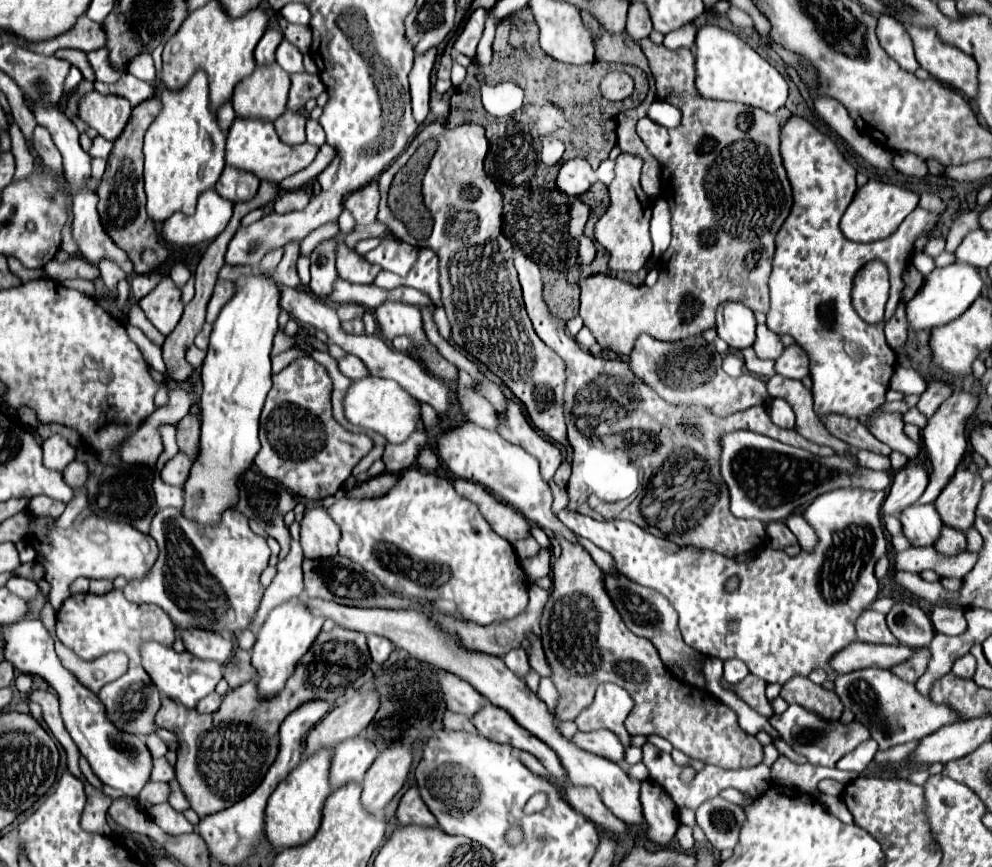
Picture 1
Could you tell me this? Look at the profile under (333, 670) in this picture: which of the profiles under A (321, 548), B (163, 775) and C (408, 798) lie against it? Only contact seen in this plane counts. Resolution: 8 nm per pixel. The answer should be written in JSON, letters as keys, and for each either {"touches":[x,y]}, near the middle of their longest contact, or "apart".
{"A":"apart","B":{"touches":[175,771]},"C":"apart"}

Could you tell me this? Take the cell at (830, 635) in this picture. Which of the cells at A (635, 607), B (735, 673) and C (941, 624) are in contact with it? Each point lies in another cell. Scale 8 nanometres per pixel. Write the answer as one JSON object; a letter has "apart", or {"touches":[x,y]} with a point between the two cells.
{"A":{"touches":[668,601]},"B":{"touches":[741,660]},"C":"apart"}

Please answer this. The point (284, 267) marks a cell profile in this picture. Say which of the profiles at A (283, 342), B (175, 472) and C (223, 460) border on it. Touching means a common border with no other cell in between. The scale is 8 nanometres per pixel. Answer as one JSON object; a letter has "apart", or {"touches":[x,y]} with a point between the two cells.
{"A":"apart","B":"apart","C":{"touches":[276,278]}}

